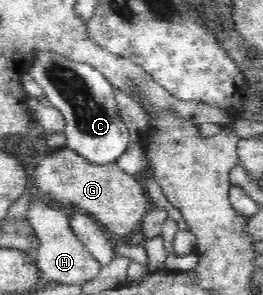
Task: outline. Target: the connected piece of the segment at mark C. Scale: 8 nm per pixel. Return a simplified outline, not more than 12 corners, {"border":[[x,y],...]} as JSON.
{"border":[[39,51],[24,71],[65,117],[67,149],[111,165],[131,143],[113,85]]}

